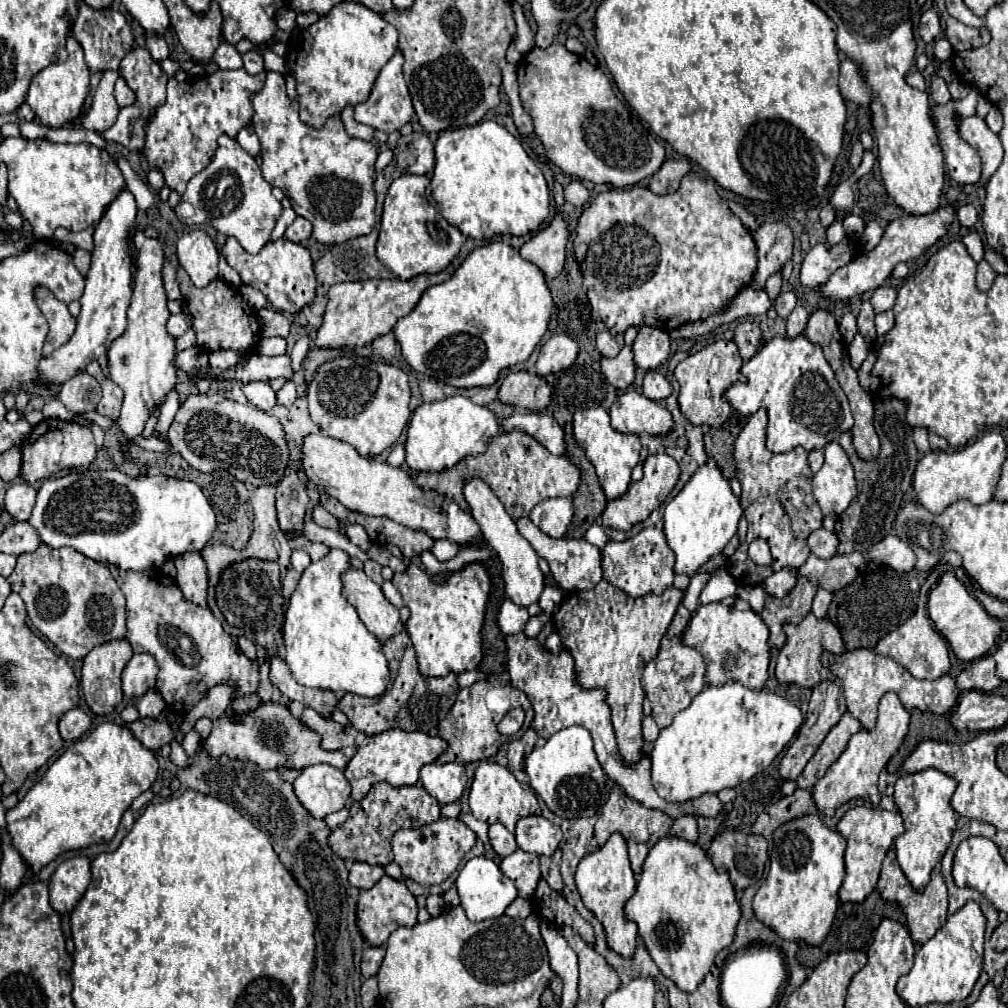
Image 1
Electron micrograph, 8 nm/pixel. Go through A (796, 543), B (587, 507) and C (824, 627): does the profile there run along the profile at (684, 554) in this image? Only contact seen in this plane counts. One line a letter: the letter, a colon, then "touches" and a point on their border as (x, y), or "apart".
A: touches (741, 505)
B: apart
C: apart

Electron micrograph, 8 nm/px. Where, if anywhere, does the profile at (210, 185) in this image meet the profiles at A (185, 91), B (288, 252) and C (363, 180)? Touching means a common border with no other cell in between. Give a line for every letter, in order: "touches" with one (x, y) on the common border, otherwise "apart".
A: touches (211, 159)
B: touches (243, 247)
C: touches (265, 179)

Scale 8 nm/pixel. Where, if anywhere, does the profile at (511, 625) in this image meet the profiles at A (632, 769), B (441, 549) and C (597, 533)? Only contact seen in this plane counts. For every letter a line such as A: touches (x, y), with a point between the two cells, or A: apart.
A: touches (515, 634)
B: apart
C: apart

